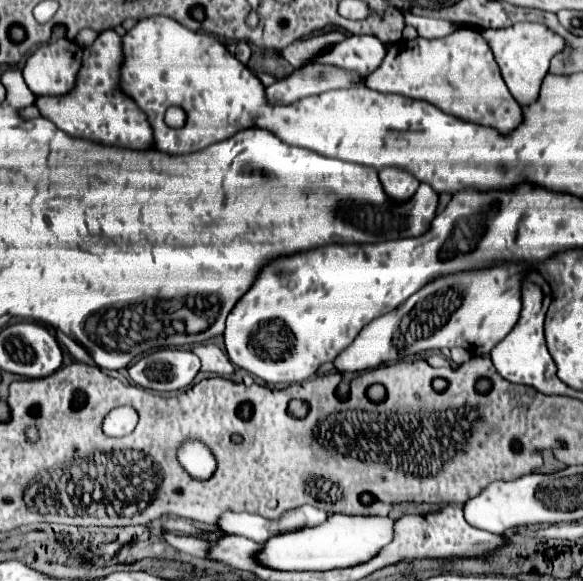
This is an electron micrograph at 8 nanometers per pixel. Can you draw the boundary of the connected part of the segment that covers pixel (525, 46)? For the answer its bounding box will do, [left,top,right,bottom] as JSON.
[483,21,567,107]

